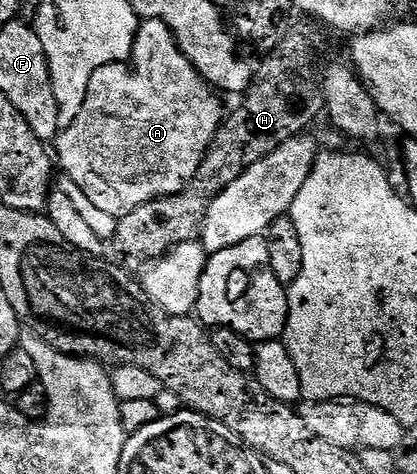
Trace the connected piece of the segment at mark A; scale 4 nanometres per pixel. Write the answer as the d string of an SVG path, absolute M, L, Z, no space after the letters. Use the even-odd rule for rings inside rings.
M143 19L139 25L139 32L135 35L135 44L131 50L129 62L111 63L108 67L97 69L97 73L93 73L93 77L89 81L89 93L85 97L85 105L81 105L81 113L77 113L77 117L68 127L60 130L57 136L57 144L59 143L59 155L57 151L58 166L60 163L63 166L64 173L73 182L80 183L83 186L83 191L87 194L89 201L88 204L92 208L109 213L115 219L120 220L123 216L133 213L133 209L137 209L137 205L145 205L154 199L172 195L181 189L185 189L185 185L189 185L189 181L197 173L201 161L207 156L213 137L219 131L219 127L223 124L225 118L223 103L214 94L216 92L212 85L200 75L199 70L188 59L186 52L180 46L179 40L175 38L171 26L161 19Z

